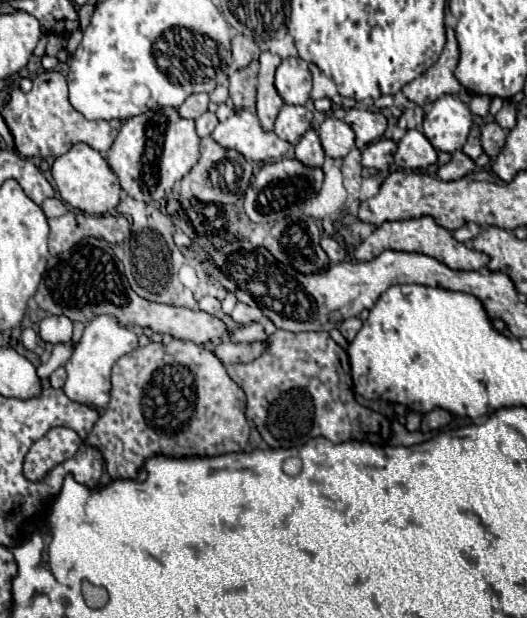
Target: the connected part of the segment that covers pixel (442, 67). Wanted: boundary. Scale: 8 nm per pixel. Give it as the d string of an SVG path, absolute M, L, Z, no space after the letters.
M448 27L446 33L448 33L448 41L440 59L426 73L422 73L420 77L416 77L414 81L402 87L402 93L420 107L432 105L440 95L446 95L446 93L458 95L458 91L462 89L460 81L454 77L454 69L460 59L458 41L456 41L454 29Z

